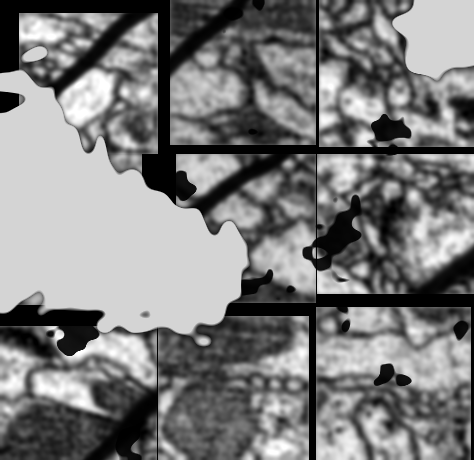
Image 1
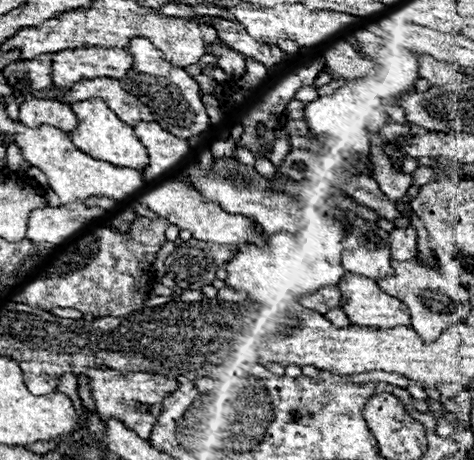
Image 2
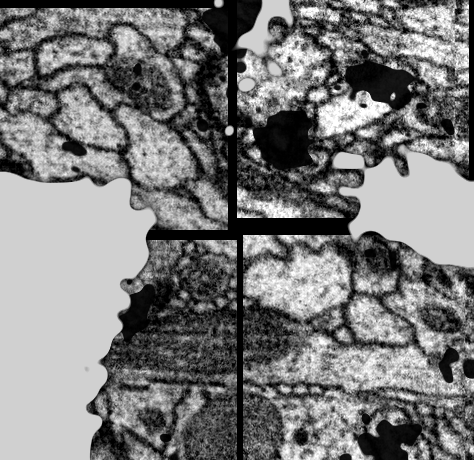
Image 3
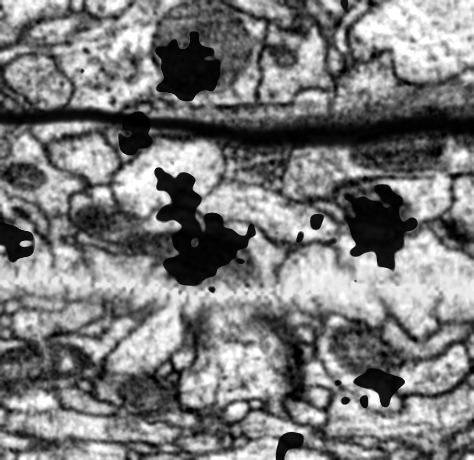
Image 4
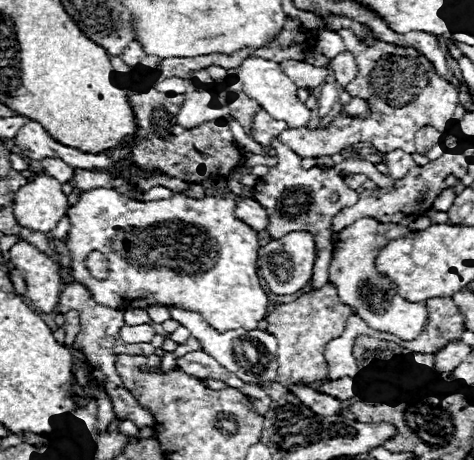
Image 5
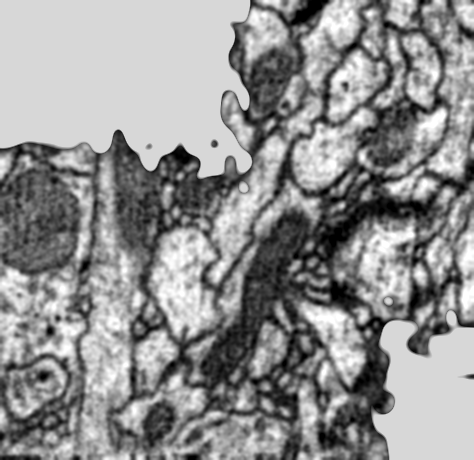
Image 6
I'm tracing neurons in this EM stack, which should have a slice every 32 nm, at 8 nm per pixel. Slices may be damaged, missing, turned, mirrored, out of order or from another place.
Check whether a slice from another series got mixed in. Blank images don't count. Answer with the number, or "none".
5

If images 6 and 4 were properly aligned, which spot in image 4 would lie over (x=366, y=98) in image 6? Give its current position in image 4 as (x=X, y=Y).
(x=397, y=314)

